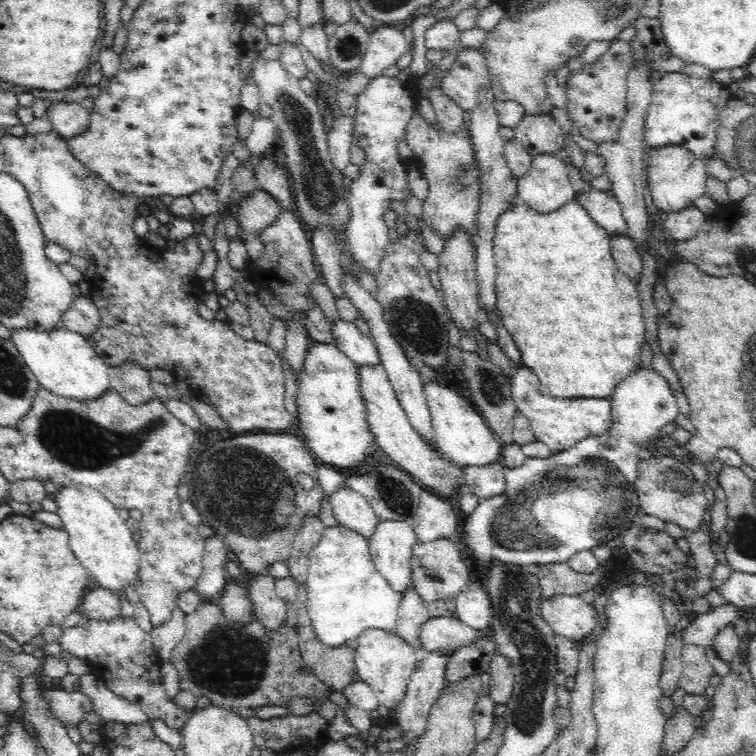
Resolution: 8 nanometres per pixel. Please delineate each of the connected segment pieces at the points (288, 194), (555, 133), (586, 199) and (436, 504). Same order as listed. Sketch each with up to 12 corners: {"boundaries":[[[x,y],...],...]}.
{"boundaries":[[[273,160],[255,168],[260,190],[278,203],[280,210],[296,212],[286,171]],[[525,115],[513,136],[533,156],[566,145],[550,115]],[[588,188],[574,200],[610,237],[626,223],[611,191]],[[423,490],[410,526],[417,544],[455,541],[460,521]]]}

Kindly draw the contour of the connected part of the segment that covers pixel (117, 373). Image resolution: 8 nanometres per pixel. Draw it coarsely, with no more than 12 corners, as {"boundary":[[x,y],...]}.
{"boundary":[[134,364],[109,367],[112,390],[137,407],[155,398],[149,374]]}

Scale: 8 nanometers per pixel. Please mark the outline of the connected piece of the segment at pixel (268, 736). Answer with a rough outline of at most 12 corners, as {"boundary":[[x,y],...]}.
{"boundary":[[317,712],[245,722],[273,751],[316,741],[330,724]]}

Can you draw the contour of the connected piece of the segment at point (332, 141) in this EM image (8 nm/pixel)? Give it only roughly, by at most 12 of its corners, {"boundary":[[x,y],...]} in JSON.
{"boundary":[[343,119],[327,133],[330,165],[342,178],[350,164],[354,119]]}

